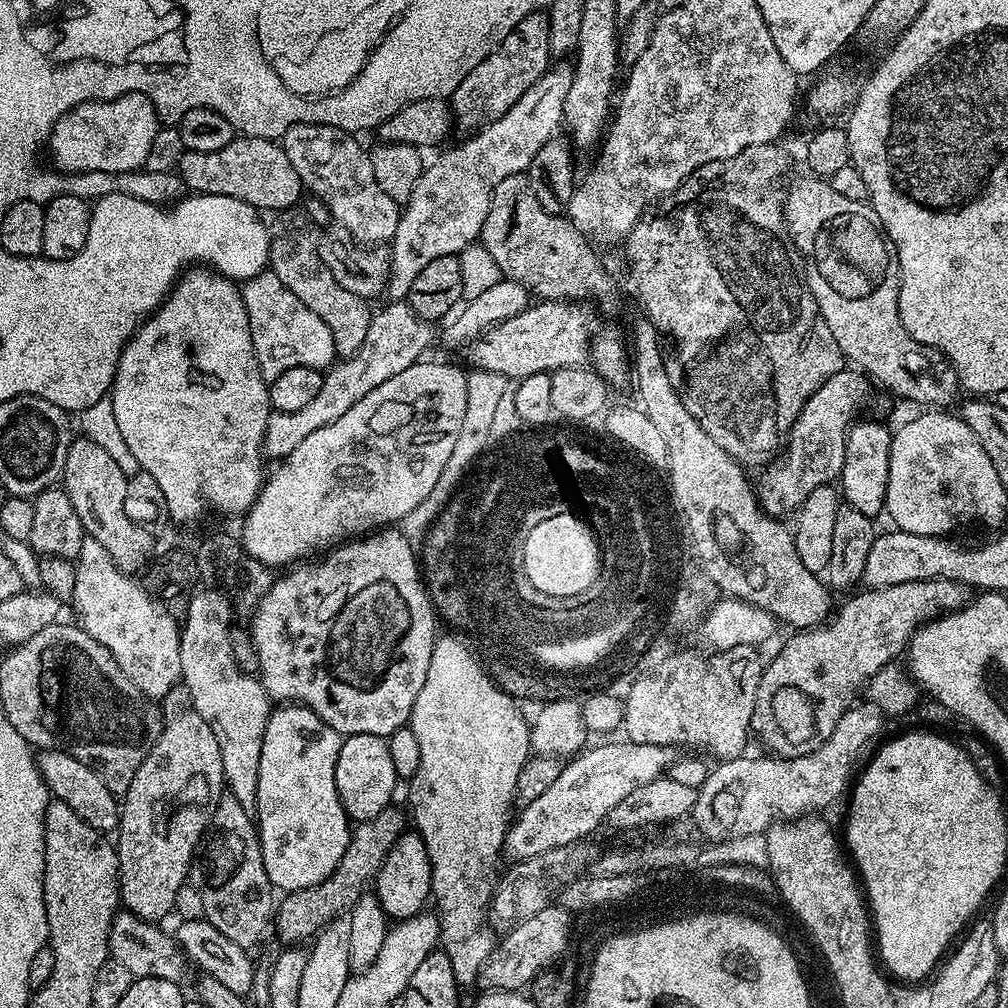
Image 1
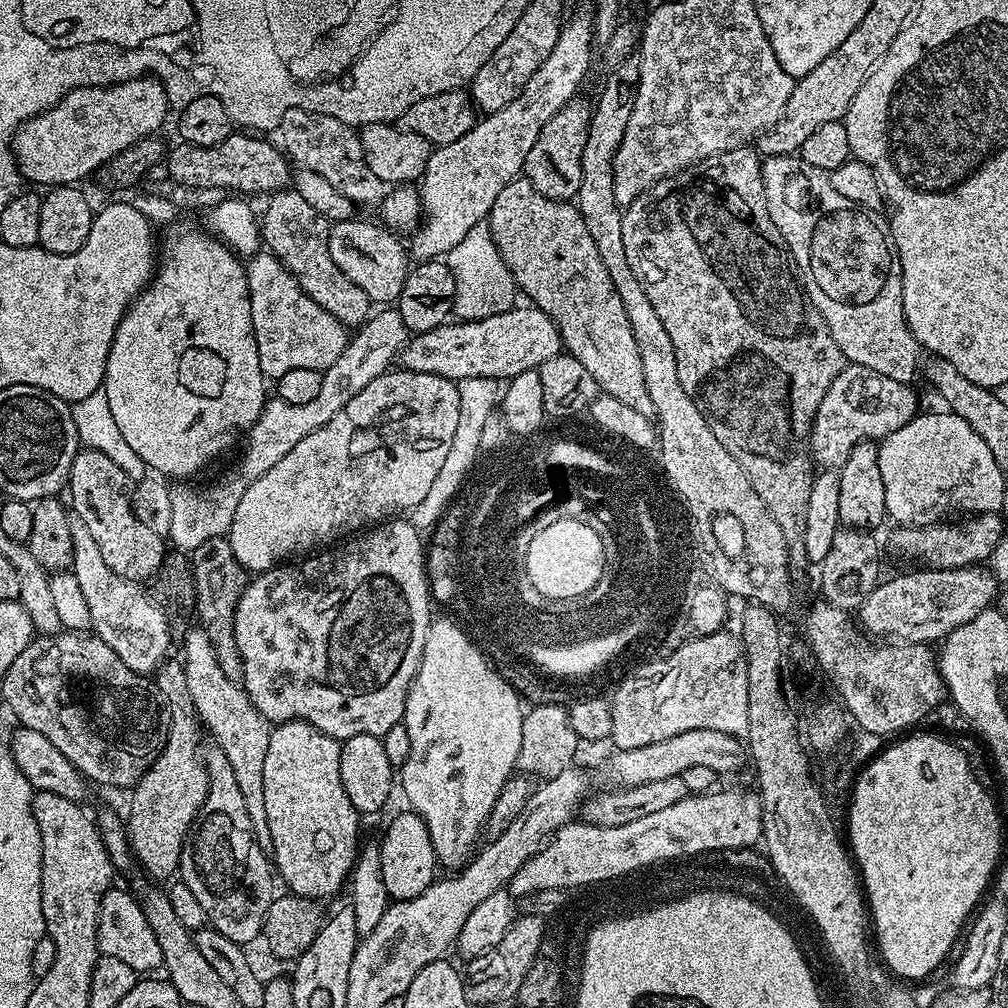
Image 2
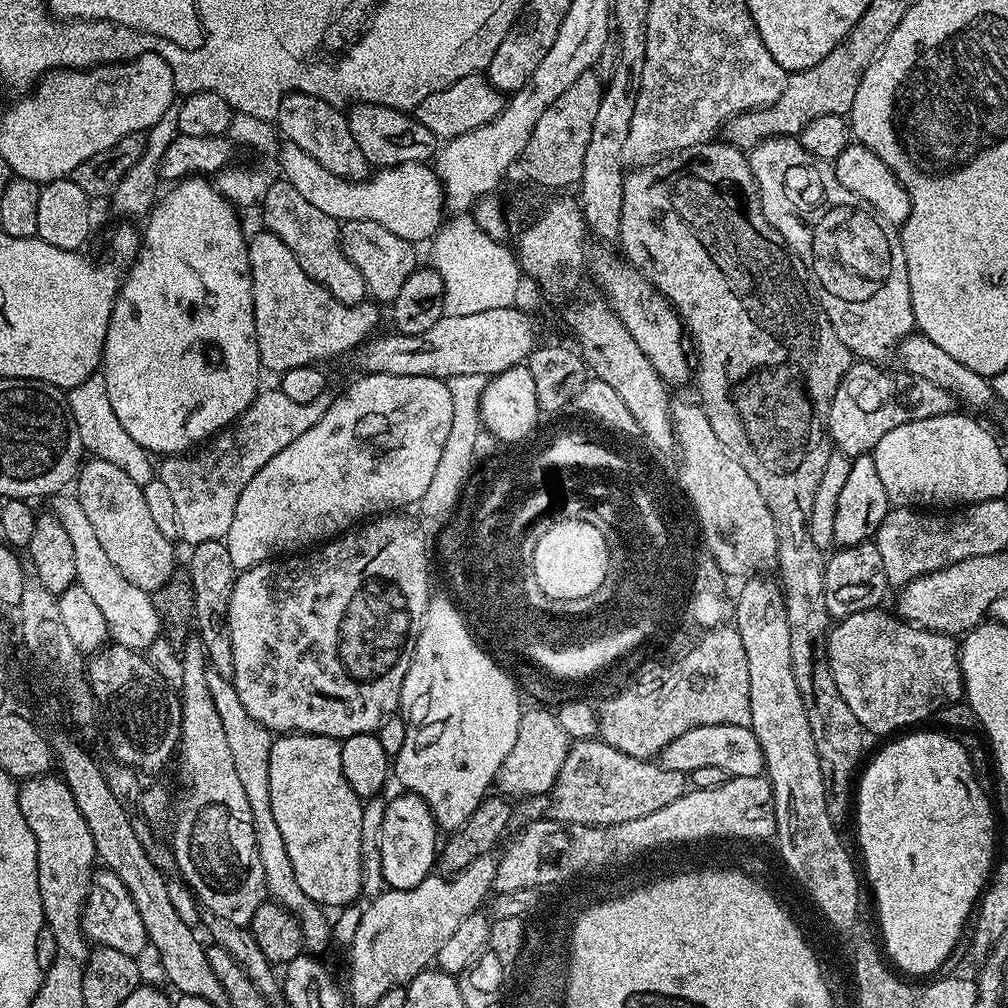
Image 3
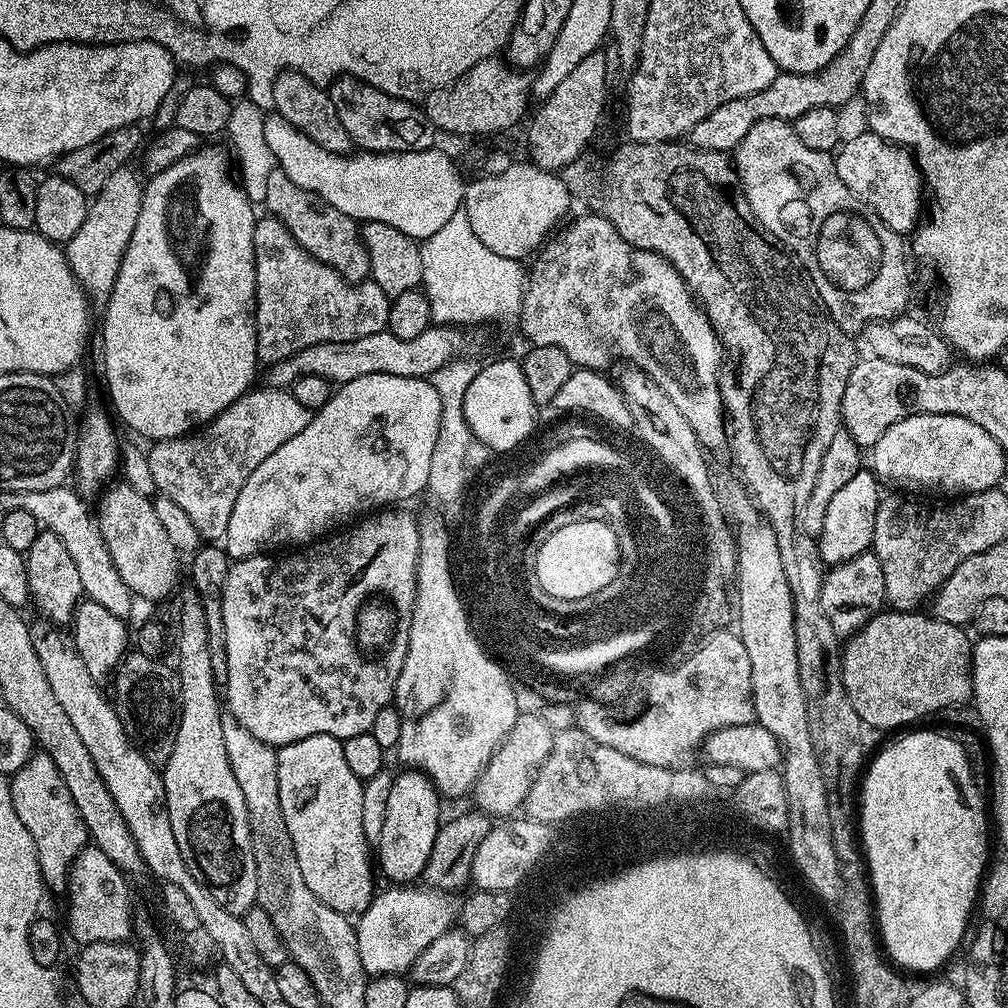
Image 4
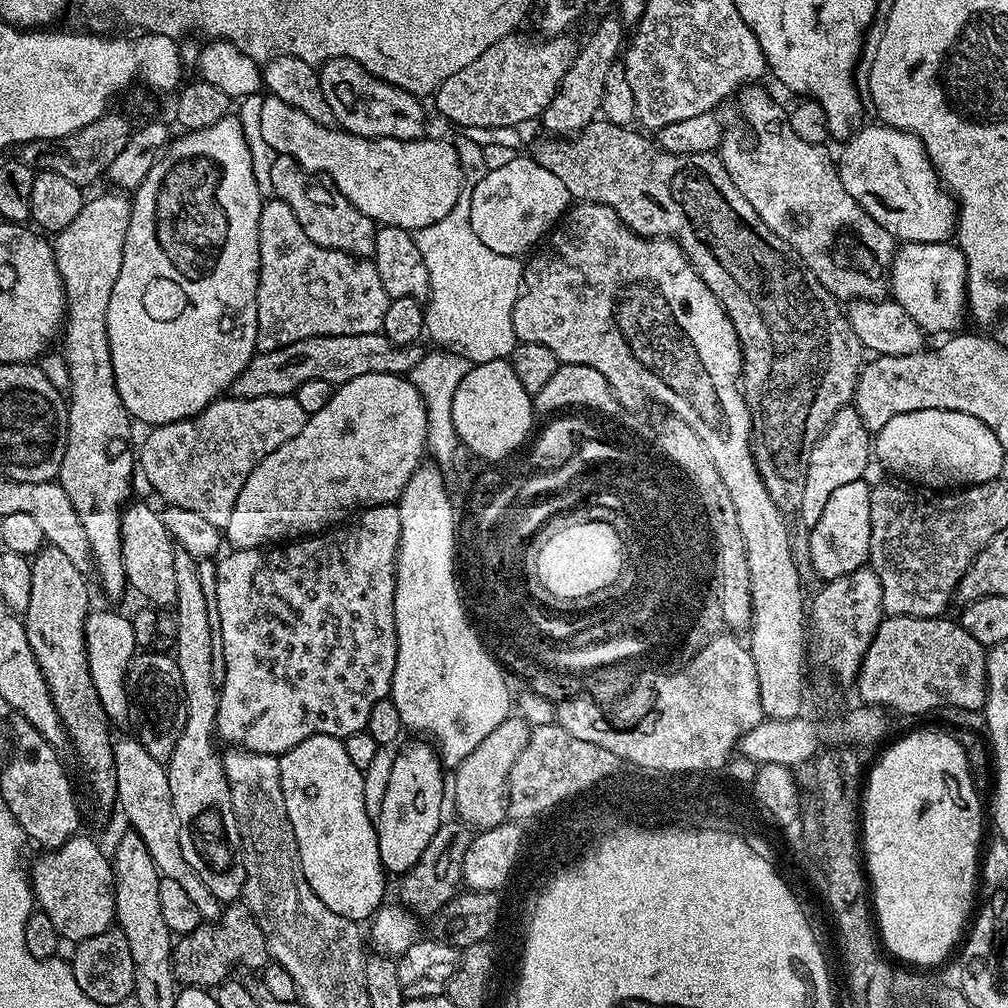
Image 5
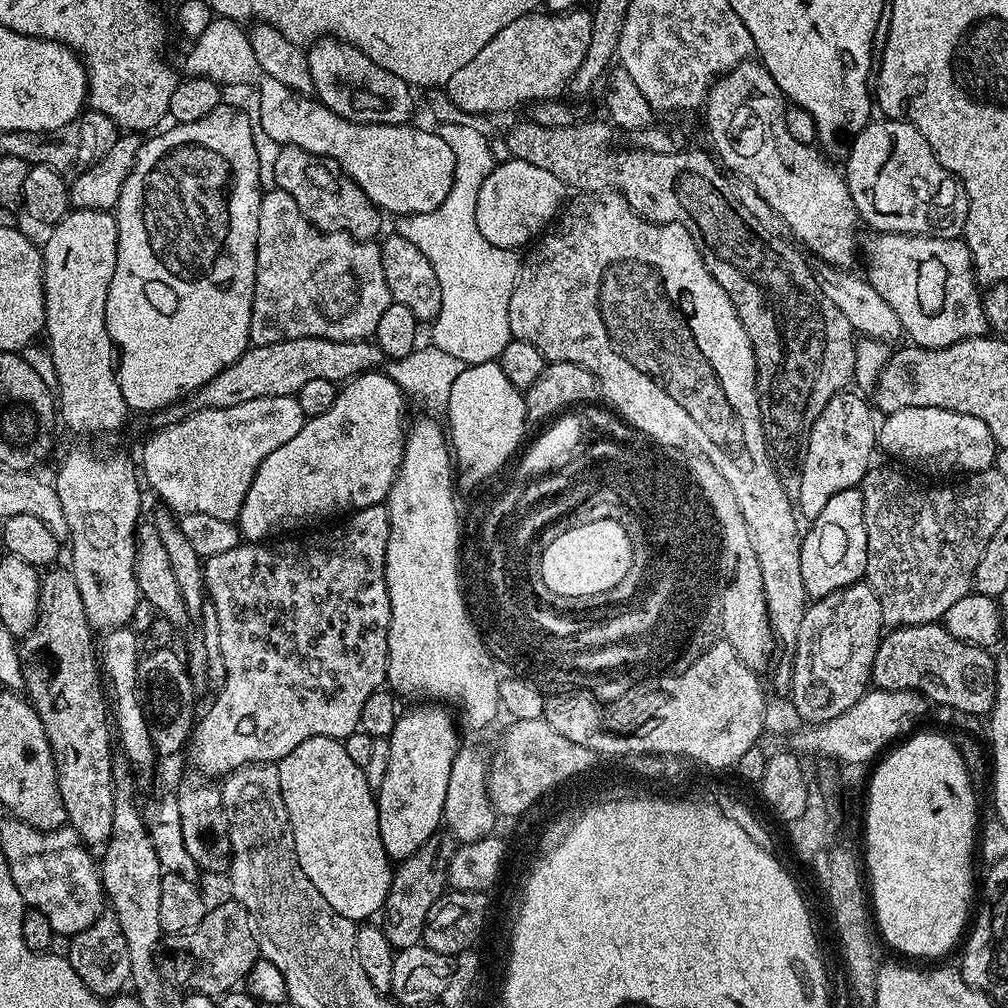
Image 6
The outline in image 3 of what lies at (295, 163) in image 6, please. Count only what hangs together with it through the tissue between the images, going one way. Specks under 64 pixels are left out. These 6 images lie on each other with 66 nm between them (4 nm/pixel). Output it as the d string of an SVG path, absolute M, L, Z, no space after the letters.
M283 178L273 179L272 184L266 190L266 198L262 201L264 208L263 227L273 232L298 258L302 270L310 274L338 302L343 304L363 304L369 295L366 282L354 266L354 262L348 260L344 249L340 247L340 225L341 221L324 214L317 207L310 205L302 198L294 186Z

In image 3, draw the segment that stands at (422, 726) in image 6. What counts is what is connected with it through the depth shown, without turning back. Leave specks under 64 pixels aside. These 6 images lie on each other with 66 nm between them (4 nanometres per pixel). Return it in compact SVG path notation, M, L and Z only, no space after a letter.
M400 794L397 800L389 799L385 806L385 818L382 821L382 862L386 866L400 864L400 876L391 877L393 888L414 890L418 882L433 875L438 864L438 829L436 820L432 817L430 806L420 796Z

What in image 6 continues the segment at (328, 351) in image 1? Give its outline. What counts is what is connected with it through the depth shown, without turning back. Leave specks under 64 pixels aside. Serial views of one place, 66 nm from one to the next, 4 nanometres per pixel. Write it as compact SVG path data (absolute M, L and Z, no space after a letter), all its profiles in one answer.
M281 188L265 191L258 210L256 243L256 297L252 303L250 341L253 345L273 344L294 338L327 340L362 340L371 337L392 295L382 274L380 244L355 240L345 232L321 232L304 217L304 212L290 194Z

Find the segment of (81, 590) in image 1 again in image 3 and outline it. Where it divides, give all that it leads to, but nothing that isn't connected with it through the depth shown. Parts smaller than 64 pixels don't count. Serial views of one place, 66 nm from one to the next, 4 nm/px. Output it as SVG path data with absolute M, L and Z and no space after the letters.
M57 494L51 497L50 504L51 515L60 519L74 546L76 583L90 593L92 600L98 605L98 610L102 610L109 637L124 648L147 650L162 634L162 625L152 605L151 595L138 590L134 582L126 582L126 578L122 578L114 562L110 562L106 550L102 550L102 545L98 543L94 526L90 523L86 510L82 510L82 502L78 502L75 495Z

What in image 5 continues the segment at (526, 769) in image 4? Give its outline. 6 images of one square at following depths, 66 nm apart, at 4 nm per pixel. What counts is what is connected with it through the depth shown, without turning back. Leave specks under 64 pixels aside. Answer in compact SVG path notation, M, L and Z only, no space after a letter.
M518 714L509 716L492 730L470 755L453 771L450 780L450 800L456 803L455 815L473 830L493 828L505 823L508 816L508 776L514 762L529 742L531 725Z

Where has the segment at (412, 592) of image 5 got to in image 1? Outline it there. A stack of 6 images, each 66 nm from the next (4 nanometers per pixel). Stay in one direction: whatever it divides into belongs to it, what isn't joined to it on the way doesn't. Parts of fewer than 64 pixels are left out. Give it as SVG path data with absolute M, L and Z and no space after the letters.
M441 635L437 639L434 650L430 654L430 670L426 670L426 682L422 686L422 690L418 690L418 698L412 707L412 719L410 727L414 730L414 735L418 738L418 750L422 753L418 757L418 770L412 775L408 788L408 804L412 807L412 816L416 819L414 824L415 831L420 833L422 842L426 846L426 854L430 858L430 866L432 867L432 896L440 899L440 909L438 915L440 917L440 944L442 950L450 958L450 966L454 966L454 978L457 984L467 986L467 984L475 985L480 978L480 969L484 967L488 959L492 957L492 949L494 947L494 936L486 927L486 909L488 901L492 899L494 891L494 876L492 880L492 871L496 868L496 859L499 861L502 856L504 839L508 834L510 827L510 809L506 807L506 800L514 800L516 795L516 783L518 782L518 774L522 771L522 766L530 757L529 747L529 721L524 721L524 716L520 713L521 705L515 699L507 696L502 689L496 687L495 681L491 679L485 671L481 661L462 644L461 639L455 635Z

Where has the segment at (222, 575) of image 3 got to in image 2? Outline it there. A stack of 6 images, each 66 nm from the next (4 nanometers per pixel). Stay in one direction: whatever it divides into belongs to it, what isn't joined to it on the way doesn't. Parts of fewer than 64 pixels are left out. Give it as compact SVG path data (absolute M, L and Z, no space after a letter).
M223 536L202 542L202 546L190 553L190 559L196 583L195 619L210 638L226 678L243 681L242 654L238 654L238 638L234 638L234 614L244 587L248 585L250 573L242 566L242 562L238 562L238 558L234 558L234 550L230 550L230 542Z

